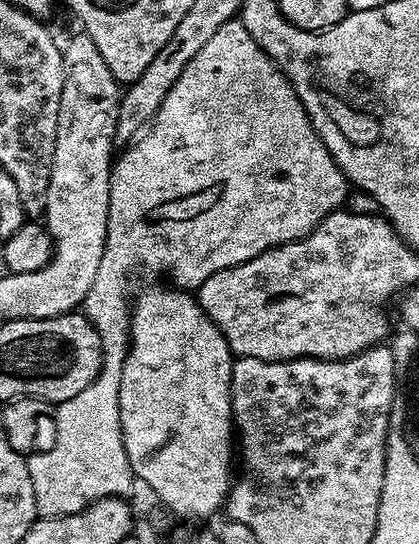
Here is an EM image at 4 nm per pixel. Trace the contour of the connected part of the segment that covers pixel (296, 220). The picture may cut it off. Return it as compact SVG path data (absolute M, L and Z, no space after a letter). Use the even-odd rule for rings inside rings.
M238 19L225 22L225 26L221 26L221 30L217 30L217 34L213 34L213 38L209 38L209 42L205 42L205 46L201 46L201 50L197 50L193 62L189 62L189 66L185 66L185 70L181 70L181 78L177 78L177 82L173 82L173 90L169 90L169 94L165 94L165 102L161 102L154 120L149 125L149 130L144 131L130 147L120 152L123 153L120 156L118 153L111 169L109 222L107 223L105 254L101 254L101 267L97 269L97 278L93 278L93 286L89 286L89 294L85 294L81 305L83 315L95 327L101 338L103 361L95 381L89 386L85 386L85 390L81 390L81 394L73 394L73 398L61 402L54 409L55 445L48 452L40 451L38 454L26 457L29 478L33 478L35 506L40 517L68 516L69 514L77 514L82 508L87 508L94 500L130 497L133 473L123 445L123 431L119 421L119 395L121 394L121 378L125 374L127 349L131 342L129 296L127 300L127 287L130 286L131 279L139 271L164 272L171 279L168 281L174 287L184 290L198 289L199 285L205 282L205 278L209 278L221 270L249 262L261 255L262 252L276 248L279 244L288 244L301 239L302 236L308 236L328 214L344 207L343 199L347 196L347 188L349 189L347 177L339 169L335 159L328 154L319 135L313 130L307 117L307 111L303 109L301 102L295 97L295 91L292 90L290 82L283 77L275 63L264 54L261 46L257 46L257 42L253 42L249 30L245 30L245 26L240 24Z

